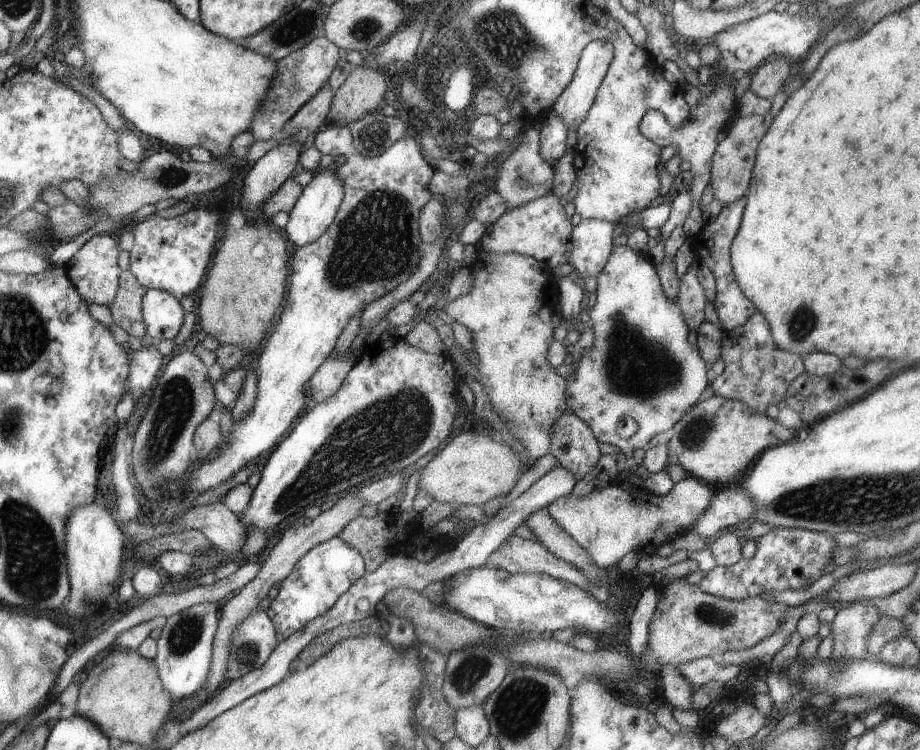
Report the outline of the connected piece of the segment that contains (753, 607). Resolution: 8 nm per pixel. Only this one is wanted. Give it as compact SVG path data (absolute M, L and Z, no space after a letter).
M685 578L672 580L672 582L667 582L665 585L657 584L654 586L658 590L658 592L662 594L662 596L660 596L660 600L658 600L658 604L656 604L656 610L654 610L654 615L652 616L652 618L650 618L651 622L648 628L648 633L649 633L648 652L644 652L644 656L634 656L636 660L642 660L642 666L644 666L644 670L642 670L642 672L644 672L644 674L648 672L646 676L648 676L648 678L650 679L654 678L652 674L656 674L656 676L659 676L660 679L660 674L661 674L660 668L662 668L662 666L664 667L664 664L671 664L672 666L678 667L680 666L680 664L690 663L690 660L697 660L698 658L703 658L704 656L710 656L712 659L715 659L715 658L720 658L720 656L722 656L723 653L729 650L734 650L734 651L747 650L755 646L765 638L772 636L779 628L781 620L784 617L786 617L787 610L791 609L790 606L787 606L784 603L774 602L773 600L766 600L763 599L761 596L749 597L740 601L738 600L732 601L732 600L718 598L716 596L710 596L710 594L706 594L706 592L702 592L702 590L698 588L698 585L688 584Z

